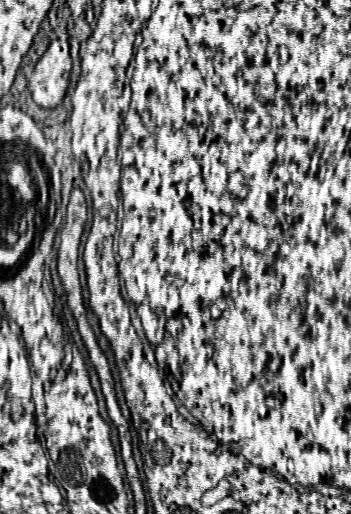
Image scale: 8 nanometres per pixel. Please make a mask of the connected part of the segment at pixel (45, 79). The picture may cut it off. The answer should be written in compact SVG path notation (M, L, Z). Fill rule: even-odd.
M52 40L44 56L34 66L34 74L30 78L30 92L38 106L42 108L54 108L62 104L62 98L66 94L68 82L70 82L70 70L72 60L68 52L66 40Z

